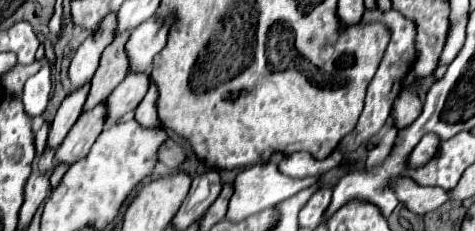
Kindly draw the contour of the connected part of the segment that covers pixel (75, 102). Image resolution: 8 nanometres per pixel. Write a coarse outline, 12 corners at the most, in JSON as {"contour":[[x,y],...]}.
{"contour":[[90,85],[62,101],[48,133],[48,147],[58,147],[82,113]]}

